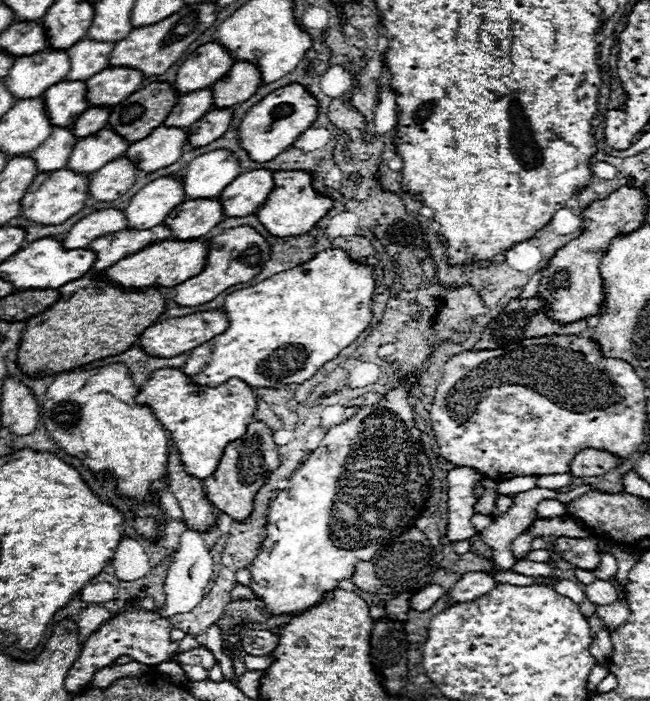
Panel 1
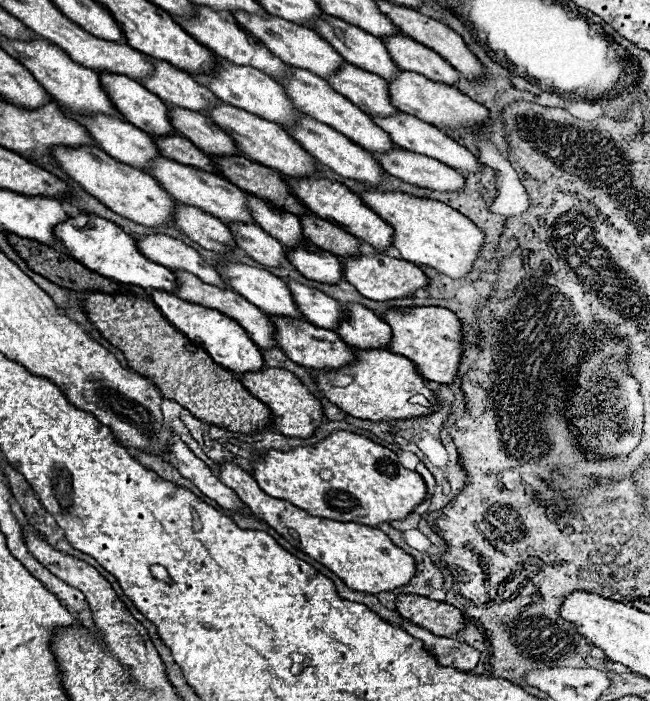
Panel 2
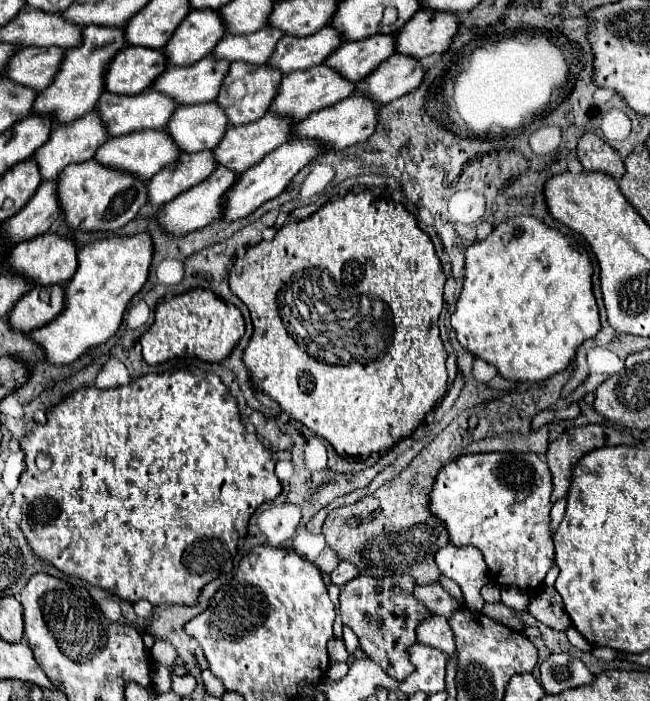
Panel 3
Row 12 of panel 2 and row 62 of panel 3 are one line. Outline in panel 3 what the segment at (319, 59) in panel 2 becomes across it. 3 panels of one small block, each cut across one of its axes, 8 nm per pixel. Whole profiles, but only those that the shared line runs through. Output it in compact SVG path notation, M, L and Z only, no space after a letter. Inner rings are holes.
M232 62L230 66L230 72L222 84L222 90L220 90L220 96L216 98L216 102L224 108L224 112L228 114L228 120L230 124L238 126L238 124L248 124L248 122L254 122L258 118L262 118L266 112L268 112L268 106L272 104L272 98L276 98L278 94L278 88L280 88L280 80L282 80L282 72L274 66L268 66L268 64L248 64L248 62ZM236 80L244 80L246 82L246 94L244 98L234 98L230 94L230 86L232 82Z

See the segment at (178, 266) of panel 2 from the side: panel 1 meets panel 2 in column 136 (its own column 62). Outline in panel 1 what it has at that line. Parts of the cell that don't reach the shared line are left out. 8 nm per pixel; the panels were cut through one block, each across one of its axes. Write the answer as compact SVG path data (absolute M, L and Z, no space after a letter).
M108 208L108 210L98 210L88 214L86 218L82 218L80 222L76 222L72 226L72 230L64 236L62 246L66 250L78 250L78 248L86 248L92 240L106 236L106 234L114 234L126 228L126 218L120 210Z

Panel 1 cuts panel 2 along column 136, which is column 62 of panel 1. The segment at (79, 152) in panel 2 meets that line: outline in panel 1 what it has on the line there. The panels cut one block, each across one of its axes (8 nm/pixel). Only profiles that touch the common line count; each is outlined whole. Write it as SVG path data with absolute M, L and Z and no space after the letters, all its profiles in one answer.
M62 170L62 172L46 172L38 174L30 188L26 190L26 196L22 198L22 216L44 226L56 226L72 218L76 212L84 208L84 202L88 198L88 176L78 176L76 172Z

